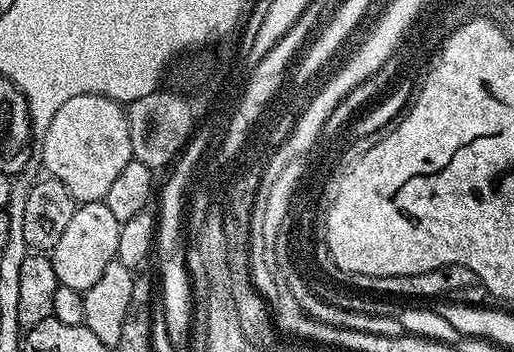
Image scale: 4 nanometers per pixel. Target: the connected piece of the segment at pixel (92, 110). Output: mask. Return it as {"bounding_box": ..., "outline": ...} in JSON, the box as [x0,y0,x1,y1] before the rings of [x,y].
{"bounding_box":[40,95,134,204],"outline":[[[102,95],[71,97],[71,101],[67,101],[67,105],[60,107],[59,113],[55,113],[47,133],[40,140],[42,159],[40,162],[43,167],[43,162],[45,162],[45,167],[49,170],[46,172],[52,178],[63,181],[63,185],[67,185],[67,189],[78,204],[102,202],[107,189],[111,189],[112,183],[115,182],[115,177],[119,177],[123,165],[127,165],[134,159],[131,149],[131,133],[127,129],[125,112],[126,108],[122,104]]]}

